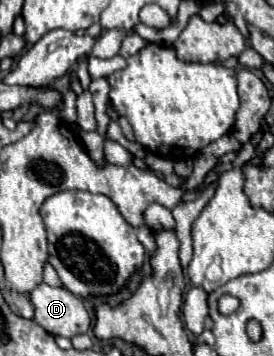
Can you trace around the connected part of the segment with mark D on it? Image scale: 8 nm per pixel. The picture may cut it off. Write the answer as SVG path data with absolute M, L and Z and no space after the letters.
M40 283L30 293L30 301L36 309L34 321L40 323L50 335L72 339L92 329L92 317L84 303L64 287Z

